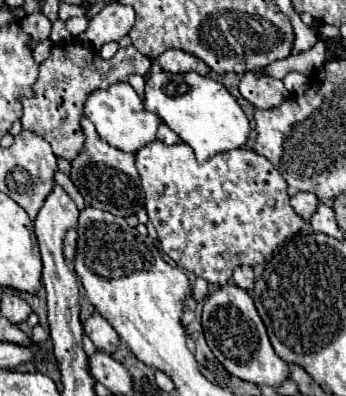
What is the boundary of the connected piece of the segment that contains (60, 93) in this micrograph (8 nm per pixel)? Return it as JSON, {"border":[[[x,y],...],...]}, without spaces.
{"border":[[[55,44],[49,52],[49,58],[39,66],[37,82],[33,84],[33,94],[21,98],[23,130],[31,130],[37,136],[45,138],[57,156],[67,158],[69,162],[83,148],[83,136],[79,120],[83,116],[83,104],[89,92],[97,88],[107,88],[115,82],[127,82],[131,74],[145,76],[151,68],[151,60],[137,52],[135,46],[119,48],[111,60],[103,60],[97,50],[89,50],[83,44]]]}

